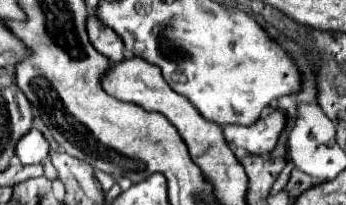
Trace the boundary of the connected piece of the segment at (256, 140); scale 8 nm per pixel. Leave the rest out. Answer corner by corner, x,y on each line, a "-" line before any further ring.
276,109
268,115
262,115
254,125
248,127
226,125
224,137
228,141
234,141
238,147
246,149
248,153
264,155
276,147
284,127
286,127
286,113
282,109

